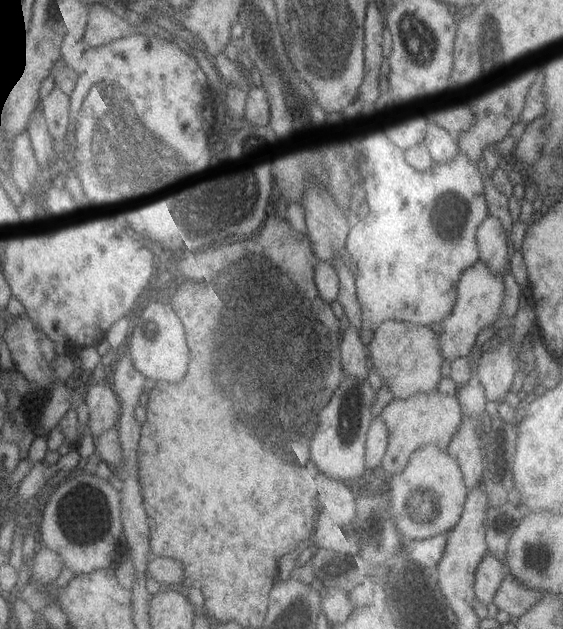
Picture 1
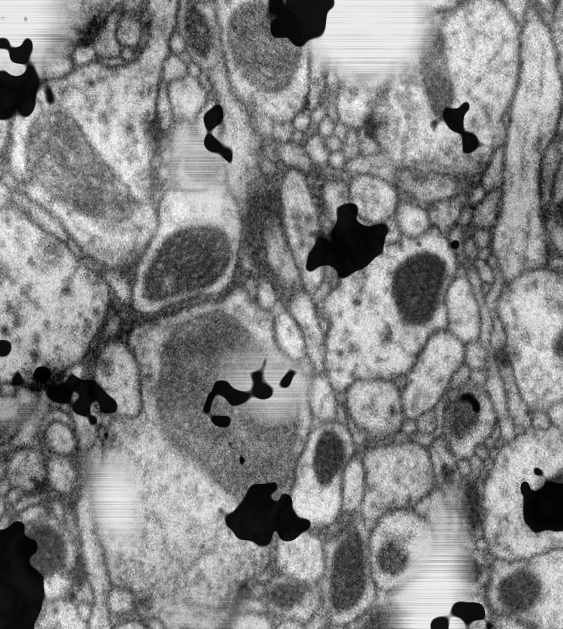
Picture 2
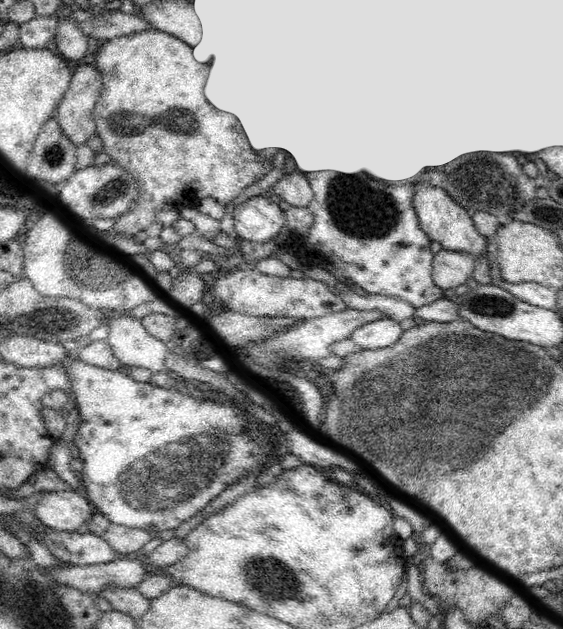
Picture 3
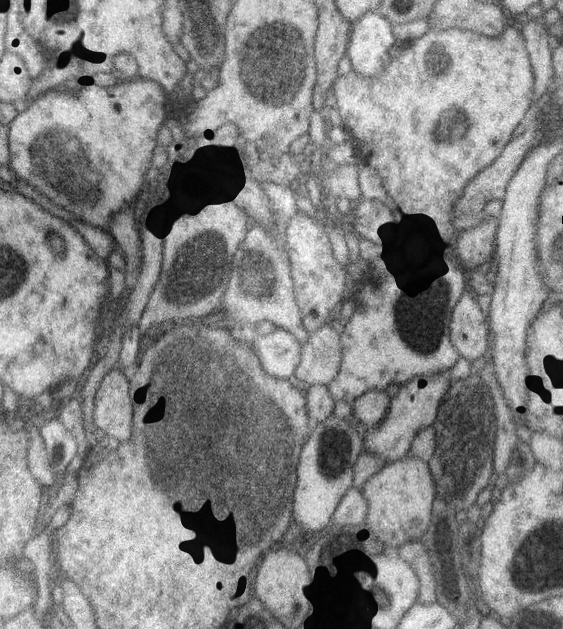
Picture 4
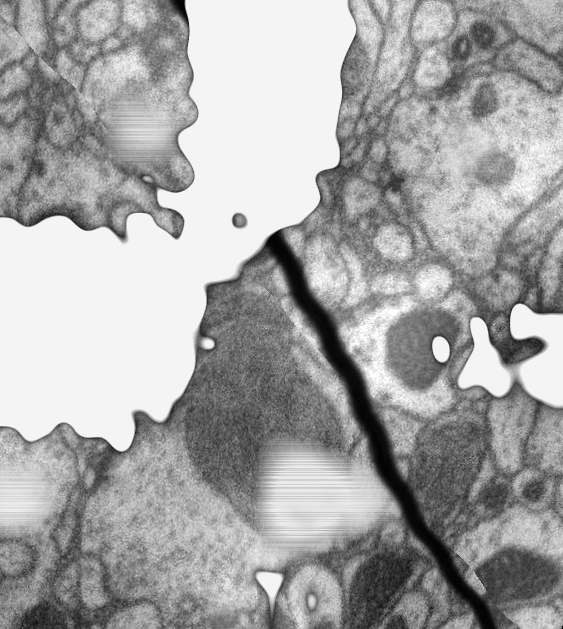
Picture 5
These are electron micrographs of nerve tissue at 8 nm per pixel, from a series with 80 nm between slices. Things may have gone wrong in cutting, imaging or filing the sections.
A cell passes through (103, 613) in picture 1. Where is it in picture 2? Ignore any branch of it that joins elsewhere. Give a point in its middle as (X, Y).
(61, 617)

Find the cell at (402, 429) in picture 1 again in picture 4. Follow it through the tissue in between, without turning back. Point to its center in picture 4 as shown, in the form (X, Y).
(400, 498)

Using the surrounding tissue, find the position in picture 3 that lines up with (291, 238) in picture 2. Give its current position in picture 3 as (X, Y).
(276, 309)

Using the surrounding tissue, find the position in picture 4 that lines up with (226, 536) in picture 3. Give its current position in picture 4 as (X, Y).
(26, 232)

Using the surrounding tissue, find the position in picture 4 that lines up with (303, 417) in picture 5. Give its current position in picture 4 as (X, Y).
(253, 430)

